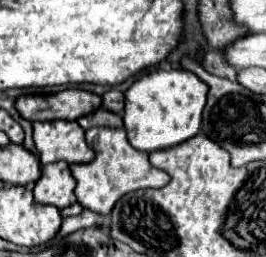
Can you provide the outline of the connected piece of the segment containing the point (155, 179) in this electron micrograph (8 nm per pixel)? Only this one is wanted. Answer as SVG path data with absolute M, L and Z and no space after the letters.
M90 128L86 132L86 142L94 150L96 158L88 164L70 164L70 172L76 180L78 202L92 212L110 214L114 202L122 194L140 188L162 188L170 180L164 170L158 170L148 162L146 152L138 152L130 146L124 128Z

